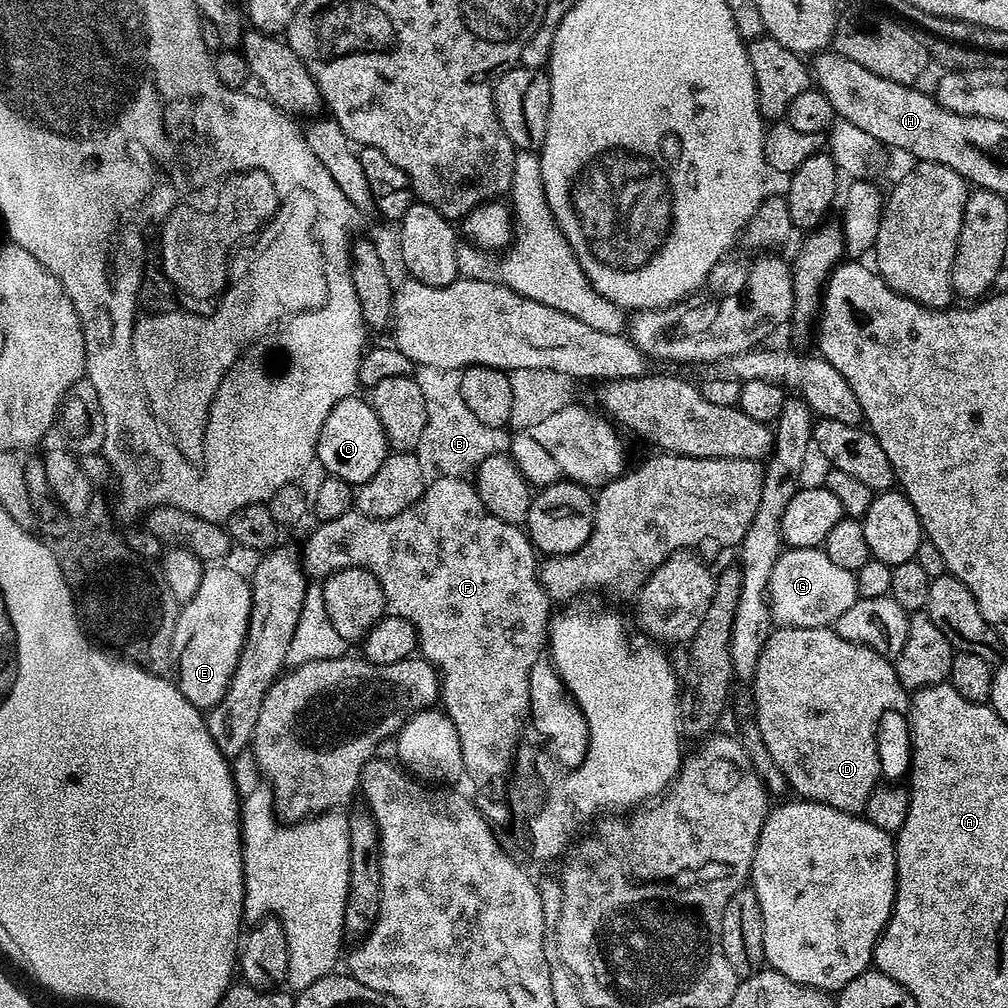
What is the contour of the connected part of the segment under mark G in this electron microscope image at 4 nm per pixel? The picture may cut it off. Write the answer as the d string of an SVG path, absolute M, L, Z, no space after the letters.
M823 547L818 548L788 548L781 551L778 562L774 566L774 574L770 576L770 586L768 587L768 606L772 610L773 621L777 625L787 626L790 628L827 628L835 625L838 618L842 618L845 610L850 610L850 606L854 606L854 602L858 599L856 594L856 573L845 570L842 566L837 566L835 562L830 562L830 558L825 554Z

